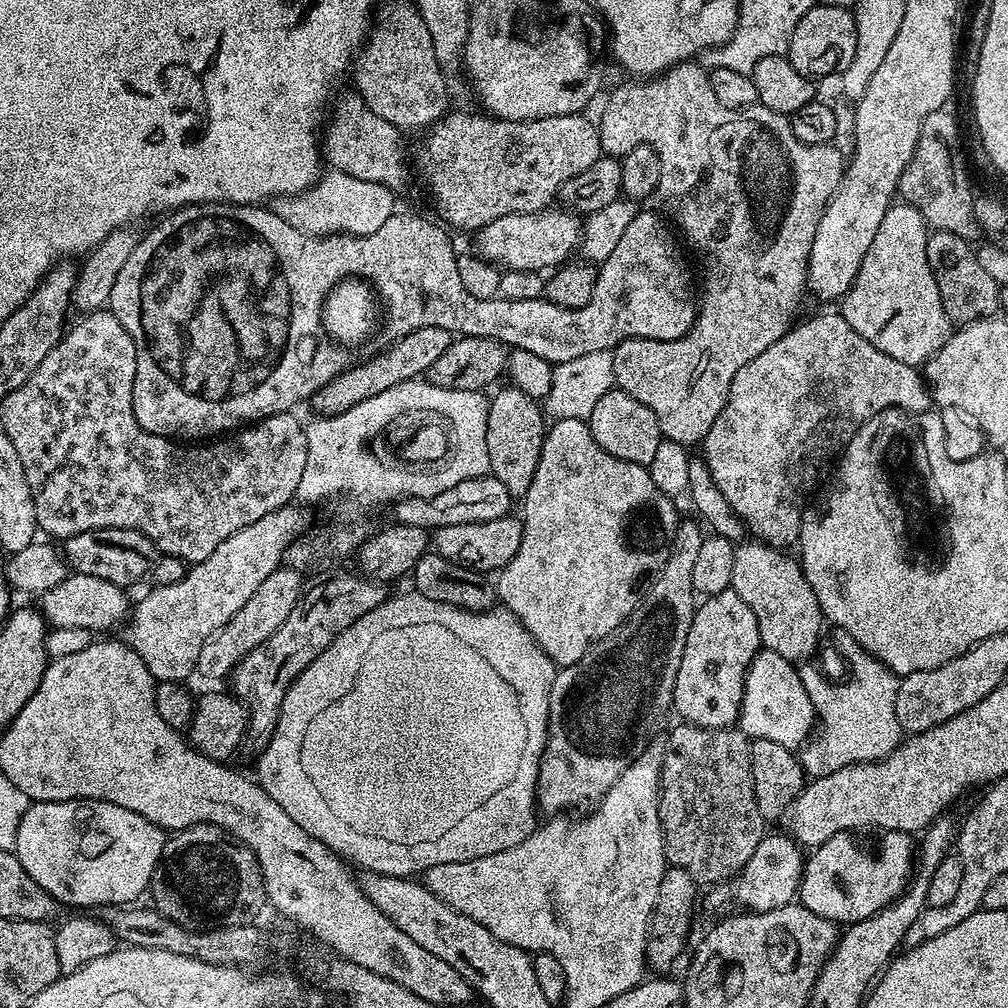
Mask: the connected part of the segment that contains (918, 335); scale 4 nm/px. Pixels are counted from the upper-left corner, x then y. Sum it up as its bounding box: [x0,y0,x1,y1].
[842,203,954,368]

